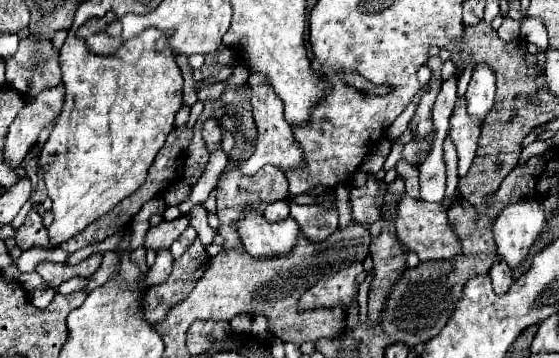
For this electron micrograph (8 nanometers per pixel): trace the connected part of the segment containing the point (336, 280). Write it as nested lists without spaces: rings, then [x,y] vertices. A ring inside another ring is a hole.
[[[352,263],[346,269],[340,269],[338,273],[332,273],[324,279],[320,279],[314,287],[310,287],[298,307],[300,309],[314,309],[314,307],[334,307],[336,303],[344,303],[350,307],[352,299],[358,293],[356,275],[362,271],[362,263]]]

